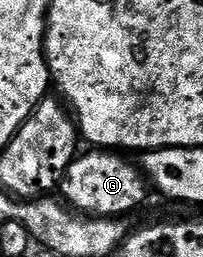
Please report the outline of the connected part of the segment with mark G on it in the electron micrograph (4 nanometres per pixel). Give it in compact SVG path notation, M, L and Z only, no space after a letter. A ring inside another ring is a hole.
M117 150L85 151L73 159L71 166L63 174L59 192L62 192L60 195L64 203L87 216L128 217L128 212L135 211L145 200L147 180L142 169L125 157L128 155Z

